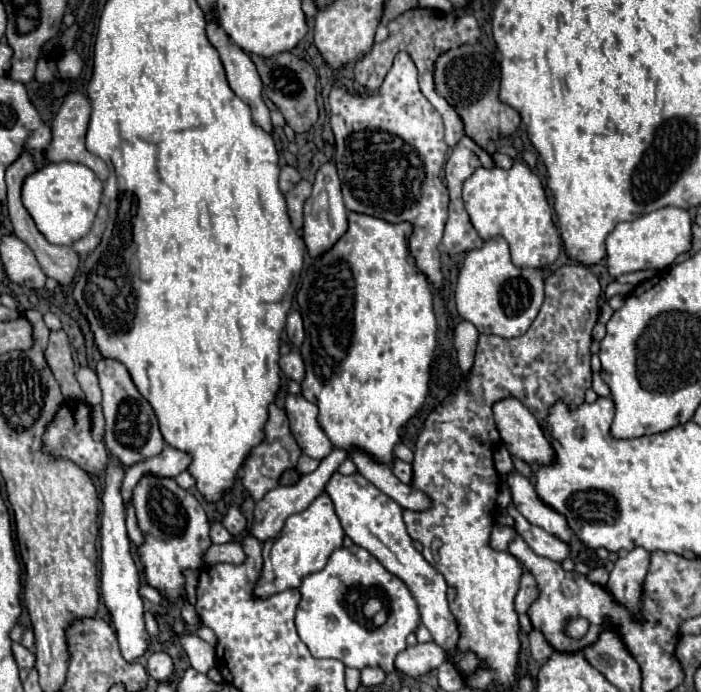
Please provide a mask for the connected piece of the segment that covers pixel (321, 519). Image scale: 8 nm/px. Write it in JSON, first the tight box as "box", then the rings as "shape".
{"box":[256,492,344,596],"shape":[[[322,492],[306,510],[288,516],[280,534],[264,542],[264,568],[256,584],[256,596],[270,596],[290,588],[300,588],[302,578],[322,570],[326,566],[332,550],[340,548],[344,542],[344,528],[336,516],[334,504],[326,492]]]}

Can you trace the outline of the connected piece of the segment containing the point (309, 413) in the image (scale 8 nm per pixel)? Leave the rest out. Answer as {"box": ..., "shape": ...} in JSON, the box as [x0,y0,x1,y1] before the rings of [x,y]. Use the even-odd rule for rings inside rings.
{"box":[284,394,332,460],"shape":[[[288,394],[284,400],[286,414],[290,420],[292,434],[300,446],[300,450],[316,460],[326,458],[332,452],[332,442],[320,428],[316,416],[318,416],[318,406],[308,402],[300,394]]]}

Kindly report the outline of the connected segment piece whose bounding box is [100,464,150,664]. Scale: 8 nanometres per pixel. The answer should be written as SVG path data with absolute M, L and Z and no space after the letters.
M110 464L106 470L106 488L102 494L102 528L100 528L100 544L102 544L100 572L102 572L102 576L100 576L100 582L102 582L104 602L110 610L114 626L116 626L120 652L122 652L124 660L132 664L132 662L136 662L136 658L140 658L146 652L150 636L144 630L144 608L142 608L142 598L138 594L140 572L130 554L130 540L126 534L124 506L122 506L122 496L120 496L122 478L124 478L124 470L116 464Z

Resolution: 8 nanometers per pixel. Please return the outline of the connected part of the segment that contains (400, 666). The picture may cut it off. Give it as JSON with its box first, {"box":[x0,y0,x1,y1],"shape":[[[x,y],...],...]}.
{"box":[394,644,446,676],"shape":[[[416,644],[416,646],[406,646],[406,650],[402,650],[396,660],[394,660],[394,668],[402,674],[408,676],[422,676],[430,670],[436,670],[442,662],[446,662],[446,652],[434,644]]]}

